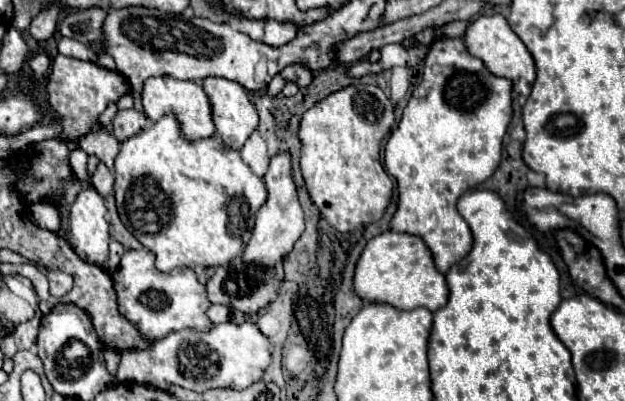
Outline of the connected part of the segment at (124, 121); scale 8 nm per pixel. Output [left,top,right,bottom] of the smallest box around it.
[113,108,149,142]

